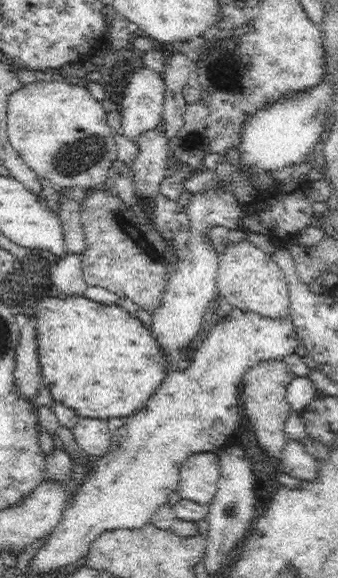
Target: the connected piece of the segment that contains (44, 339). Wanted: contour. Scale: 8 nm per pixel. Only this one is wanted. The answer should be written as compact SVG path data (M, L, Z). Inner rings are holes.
M84 296L49 297L33 307L33 315L41 337L37 349L41 381L47 389L51 389L51 399L55 404L65 405L81 419L131 415L143 408L151 393L161 385L165 377L165 361L159 357L155 341L151 341L150 330L141 325L139 318L131 316L120 306L101 305Z

